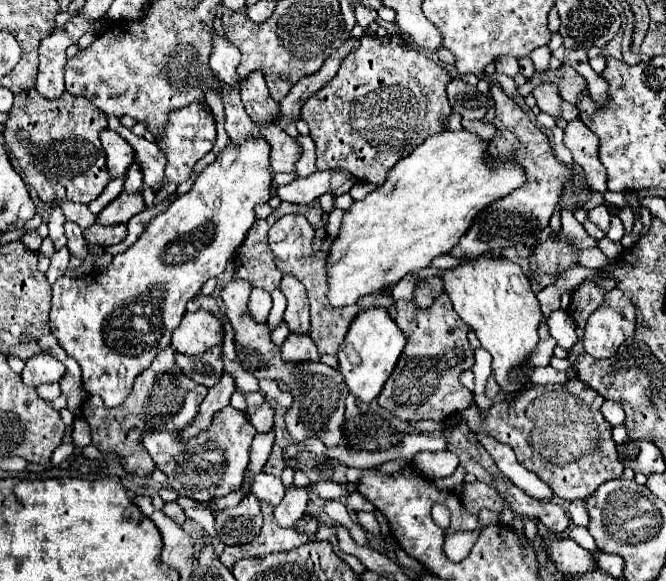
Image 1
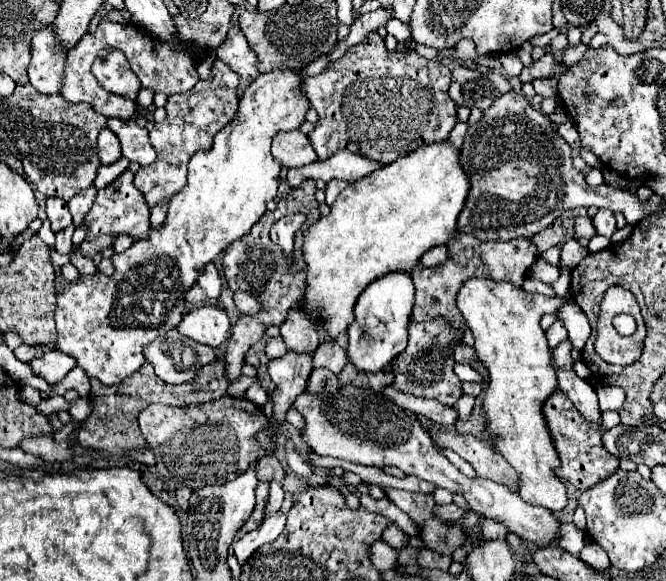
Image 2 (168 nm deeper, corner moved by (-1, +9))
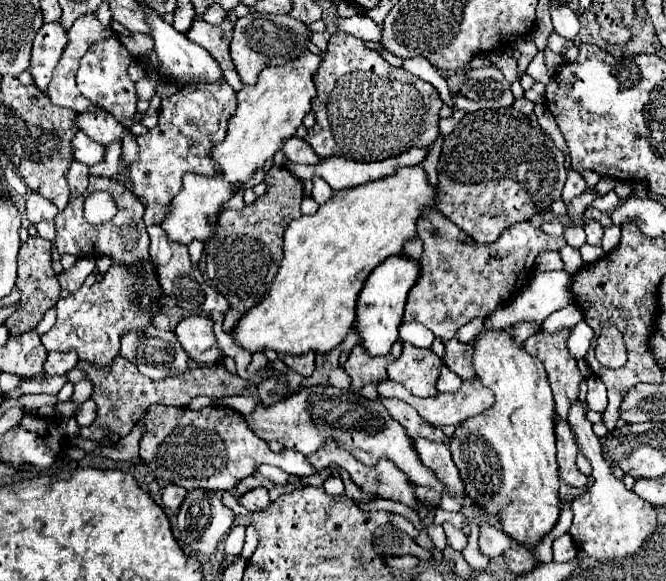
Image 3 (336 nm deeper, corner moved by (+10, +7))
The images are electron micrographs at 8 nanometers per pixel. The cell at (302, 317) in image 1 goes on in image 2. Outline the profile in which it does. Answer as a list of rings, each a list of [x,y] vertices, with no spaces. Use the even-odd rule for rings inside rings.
[[[290,308],[286,322],[280,326],[280,336],[286,342],[290,352],[296,354],[314,354],[320,340],[316,328],[310,324],[308,316],[298,308]]]

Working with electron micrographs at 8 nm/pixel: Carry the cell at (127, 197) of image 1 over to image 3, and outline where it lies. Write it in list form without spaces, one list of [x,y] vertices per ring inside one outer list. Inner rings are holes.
[[[89,178],[89,188],[87,188],[85,196],[73,198],[67,204],[67,208],[55,216],[55,226],[57,226],[55,246],[57,246],[59,254],[67,252],[77,258],[107,254],[117,264],[135,264],[139,258],[149,256],[149,236],[147,236],[147,230],[143,224],[143,204],[139,204],[139,200],[125,186],[105,180],[105,178]],[[91,192],[109,192],[113,196],[113,200],[117,204],[115,218],[111,218],[109,222],[97,224],[97,226],[89,226],[89,222],[83,216],[83,200]]]

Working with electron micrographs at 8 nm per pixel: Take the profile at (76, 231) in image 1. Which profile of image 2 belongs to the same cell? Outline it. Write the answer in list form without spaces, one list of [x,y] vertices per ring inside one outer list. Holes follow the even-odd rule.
[[[92,184],[88,190],[84,190],[84,192],[76,194],[76,198],[72,198],[72,200],[68,202],[70,212],[72,212],[72,216],[74,216],[74,226],[78,226],[78,224],[82,222],[84,214],[90,210],[90,206],[92,206],[94,198],[96,198],[96,186]],[[86,192],[88,192],[88,194],[86,194]]]

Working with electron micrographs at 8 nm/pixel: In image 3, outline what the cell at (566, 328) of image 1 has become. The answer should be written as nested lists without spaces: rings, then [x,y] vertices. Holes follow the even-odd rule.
[[[581,322],[581,324],[573,326],[573,330],[567,338],[567,348],[569,348],[569,352],[575,360],[585,358],[591,338],[593,338],[593,330],[587,326],[587,322]]]

